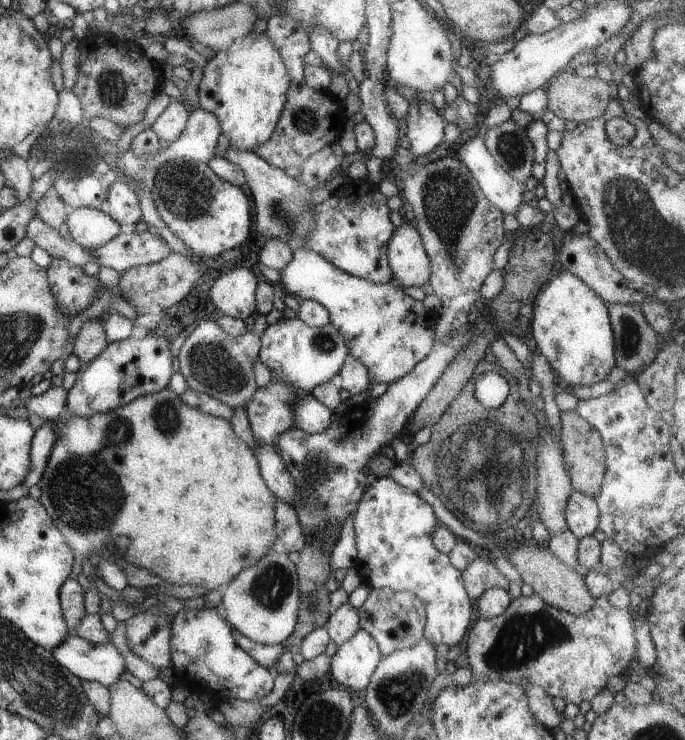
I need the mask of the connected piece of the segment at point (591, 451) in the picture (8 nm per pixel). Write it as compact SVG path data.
M576 410L561 411L561 430L560 442L562 442L564 462L566 462L566 468L568 468L571 485L578 492L590 497L597 497L600 494L605 476L605 446L603 438Z

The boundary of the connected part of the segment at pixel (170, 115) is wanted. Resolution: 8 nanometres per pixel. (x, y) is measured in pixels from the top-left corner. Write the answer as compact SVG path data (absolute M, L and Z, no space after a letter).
M182 97L174 98L150 128L160 140L168 140L171 143L186 128L189 113L184 106Z

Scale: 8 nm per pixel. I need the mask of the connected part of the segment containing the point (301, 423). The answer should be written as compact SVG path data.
M311 394L300 397L293 408L293 422L307 433L321 433L333 421L333 411L317 401Z

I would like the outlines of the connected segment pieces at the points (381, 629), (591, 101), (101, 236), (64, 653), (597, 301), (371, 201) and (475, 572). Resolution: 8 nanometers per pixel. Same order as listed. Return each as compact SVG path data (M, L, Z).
M372 587L366 601L359 608L359 617L360 628L372 635L385 657L418 644L418 641L424 637L427 612L425 604L415 594L391 588Z
M569 69L562 70L553 80L550 80L545 91L548 99L548 109L564 121L576 120L578 123L597 119L605 112L608 103L614 100L615 96L613 83L605 82L597 76L581 77Z
M90 207L75 209L68 216L66 224L71 234L70 238L89 251L110 242L121 233L119 222L108 213Z
M75 634L68 635L50 653L63 669L81 681L96 681L109 687L125 672L124 658L111 641L95 645Z
M563 270L545 282L535 296L532 338L556 376L573 387L591 387L606 381L612 368L617 366L615 336L605 300L568 271Z
M347 178L342 186L321 203L313 206L313 225L304 246L317 252L348 274L368 277L373 283L392 280L387 248L395 228L390 221L391 208L379 185L367 179Z
M476 557L474 562L461 571L463 581L472 602L490 587L502 587L508 590L509 581L487 558Z

